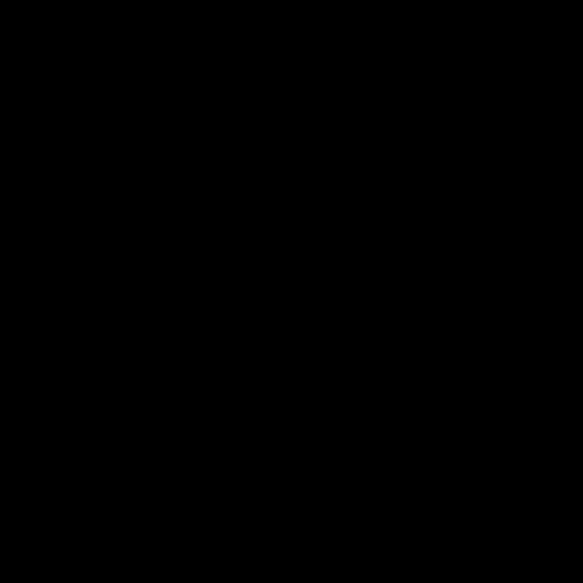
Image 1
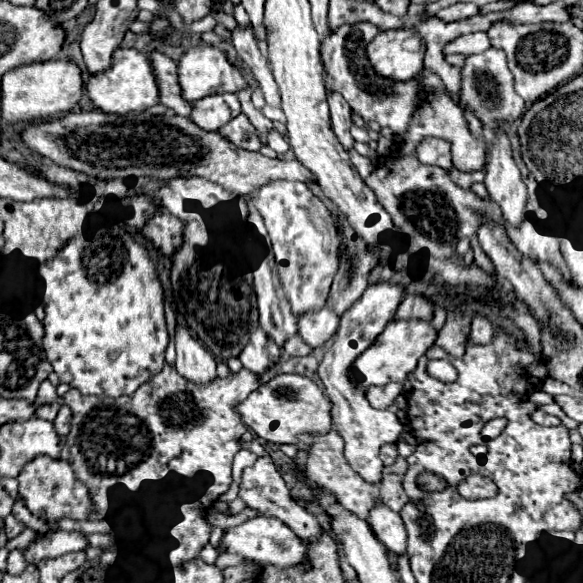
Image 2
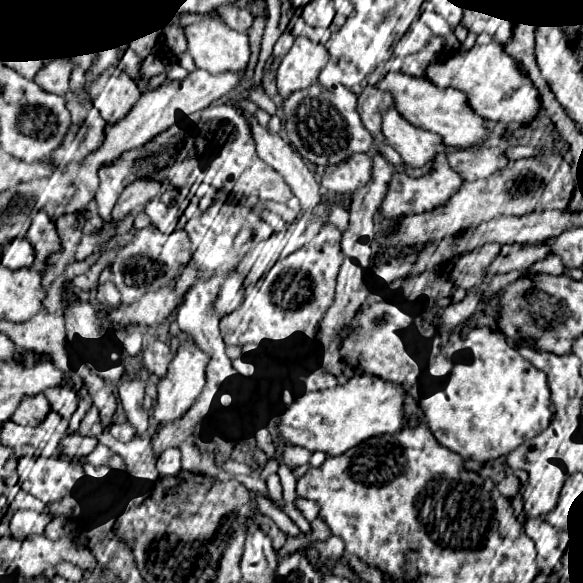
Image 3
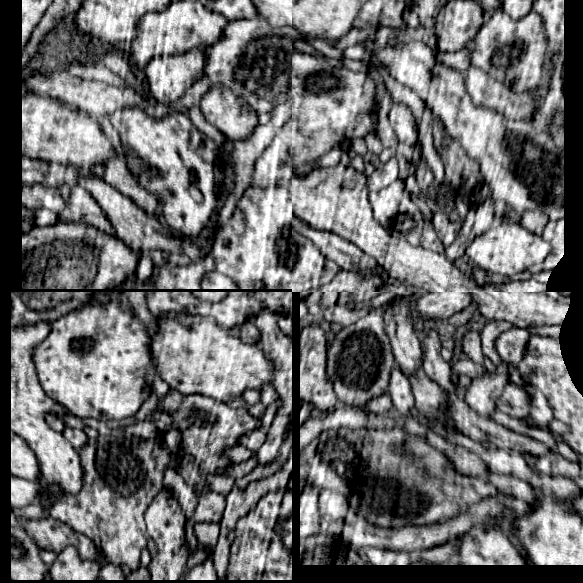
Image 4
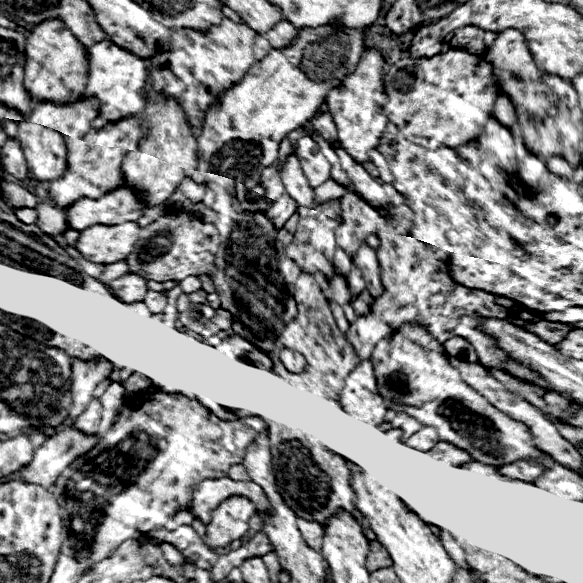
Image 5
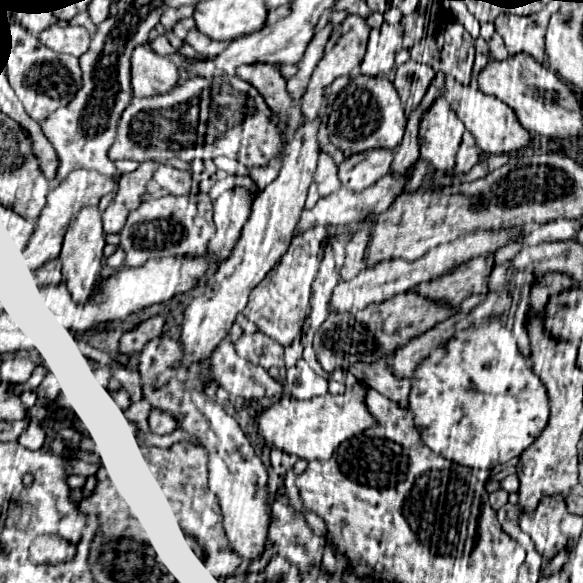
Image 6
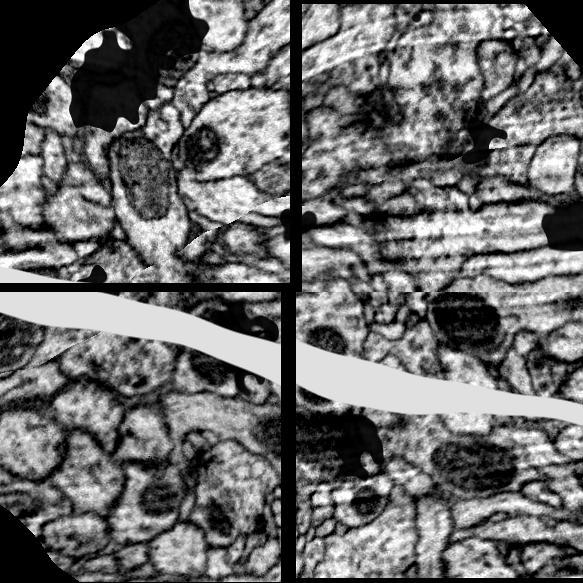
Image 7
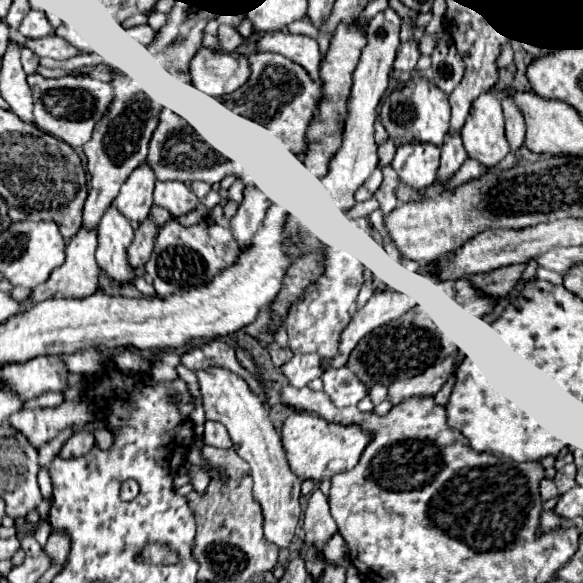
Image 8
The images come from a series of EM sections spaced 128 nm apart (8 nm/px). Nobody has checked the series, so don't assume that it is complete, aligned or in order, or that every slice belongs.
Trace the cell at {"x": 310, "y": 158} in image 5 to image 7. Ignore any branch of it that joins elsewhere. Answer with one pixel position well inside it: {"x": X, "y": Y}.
{"x": 308, "y": 259}

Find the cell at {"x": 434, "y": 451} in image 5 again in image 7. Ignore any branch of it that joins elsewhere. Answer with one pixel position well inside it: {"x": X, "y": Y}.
{"x": 546, "y": 372}

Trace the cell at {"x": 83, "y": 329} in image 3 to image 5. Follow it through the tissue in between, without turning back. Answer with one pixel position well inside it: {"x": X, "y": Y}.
{"x": 362, "y": 405}

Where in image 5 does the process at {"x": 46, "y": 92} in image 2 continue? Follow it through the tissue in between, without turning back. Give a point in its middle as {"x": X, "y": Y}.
{"x": 96, "y": 151}

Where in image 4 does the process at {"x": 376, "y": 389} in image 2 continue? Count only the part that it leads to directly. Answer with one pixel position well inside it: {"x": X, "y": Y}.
{"x": 398, "y": 387}

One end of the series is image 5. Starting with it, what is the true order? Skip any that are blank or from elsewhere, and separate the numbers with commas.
5, 7, 4, 3, 6, 8, 2

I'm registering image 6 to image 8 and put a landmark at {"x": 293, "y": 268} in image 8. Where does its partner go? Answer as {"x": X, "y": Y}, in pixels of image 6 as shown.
{"x": 261, "y": 244}

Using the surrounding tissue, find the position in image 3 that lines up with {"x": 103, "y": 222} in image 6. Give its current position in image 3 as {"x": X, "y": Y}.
{"x": 90, "y": 266}

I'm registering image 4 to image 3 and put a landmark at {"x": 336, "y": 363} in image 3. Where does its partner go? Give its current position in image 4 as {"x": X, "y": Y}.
{"x": 250, "y": 321}

